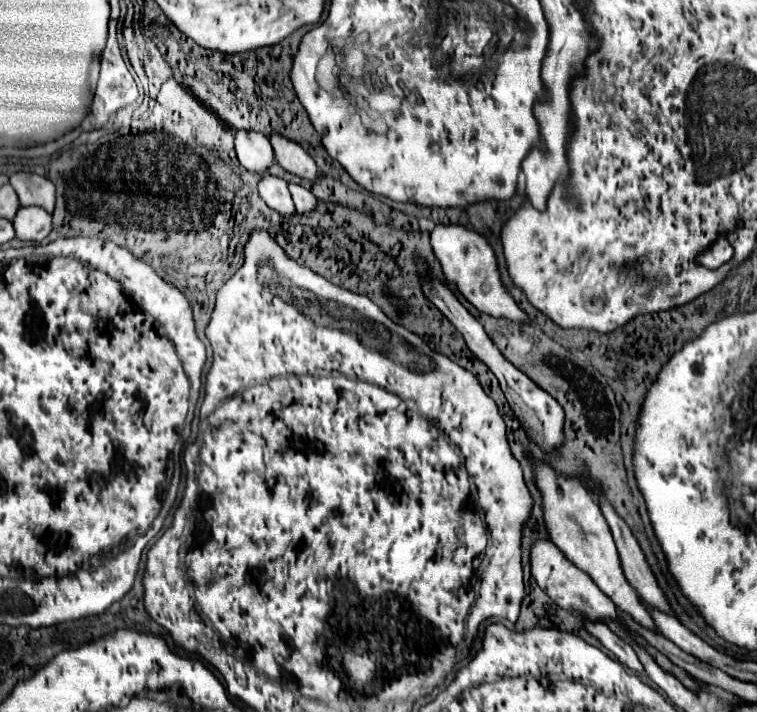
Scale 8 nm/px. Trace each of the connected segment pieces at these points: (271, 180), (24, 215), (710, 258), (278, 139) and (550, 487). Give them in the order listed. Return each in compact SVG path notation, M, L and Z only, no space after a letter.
M264 173L262 181L258 185L258 191L260 191L260 197L264 199L264 203L272 211L280 213L282 217L292 217L296 213L286 181L282 181L282 179L278 179L278 177L270 175L270 173Z
M20 207L20 213L14 219L14 227L18 239L40 243L52 231L52 215L40 207Z
M718 237L710 247L704 249L702 255L696 257L696 261L698 261L698 265L700 265L700 261L702 261L702 263L706 261L706 267L708 267L708 269L720 269L720 267L726 265L732 257L734 257L734 249L732 249L730 241L728 241L726 237Z
M270 135L270 143L276 153L276 161L290 171L292 175L298 175L300 179L306 179L310 183L316 183L320 179L320 171L314 163L314 159L294 141L288 141L282 135Z
M548 465L538 467L536 485L544 495L544 521L548 527L550 541L568 557L570 563L574 563L578 569L588 573L592 577L592 581L618 605L618 609L628 613L644 629L658 633L652 615L642 605L638 593L632 589L632 585L626 581L626 577L622 573L620 557L618 557L610 527L608 527L600 507L588 495L588 491L576 479L556 475Z

